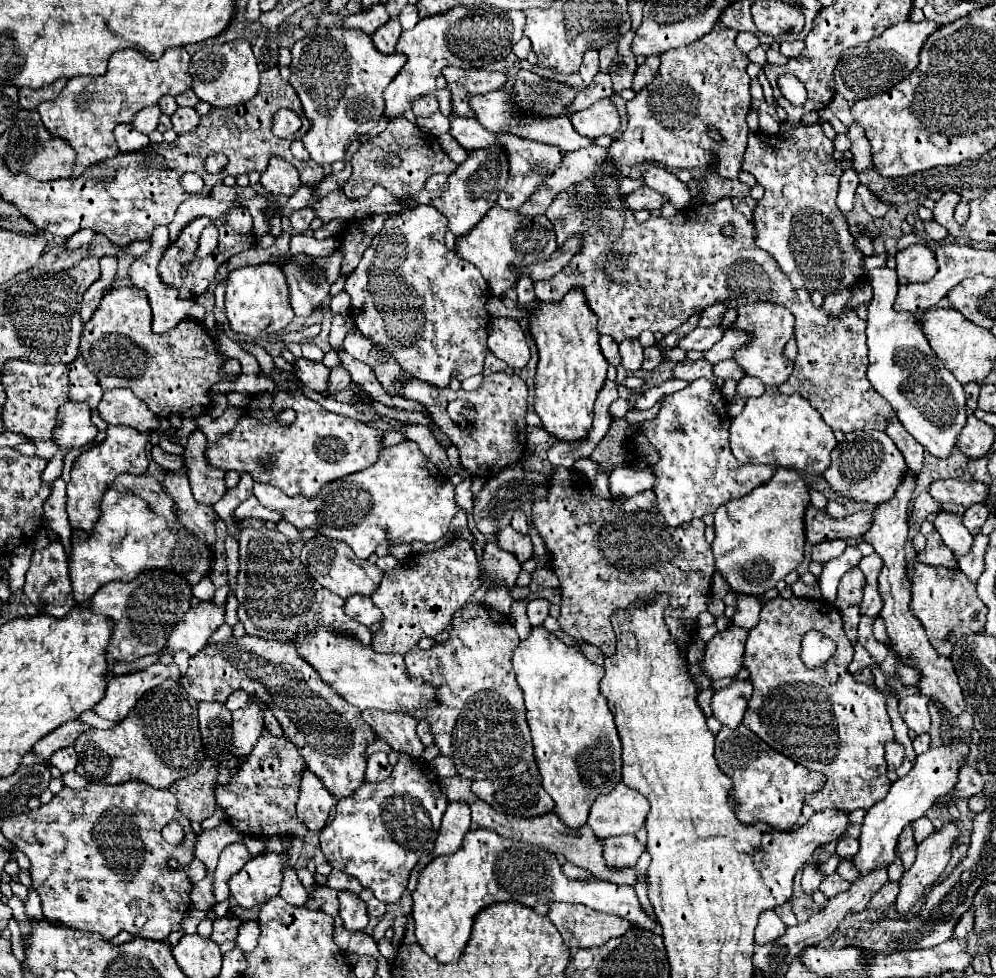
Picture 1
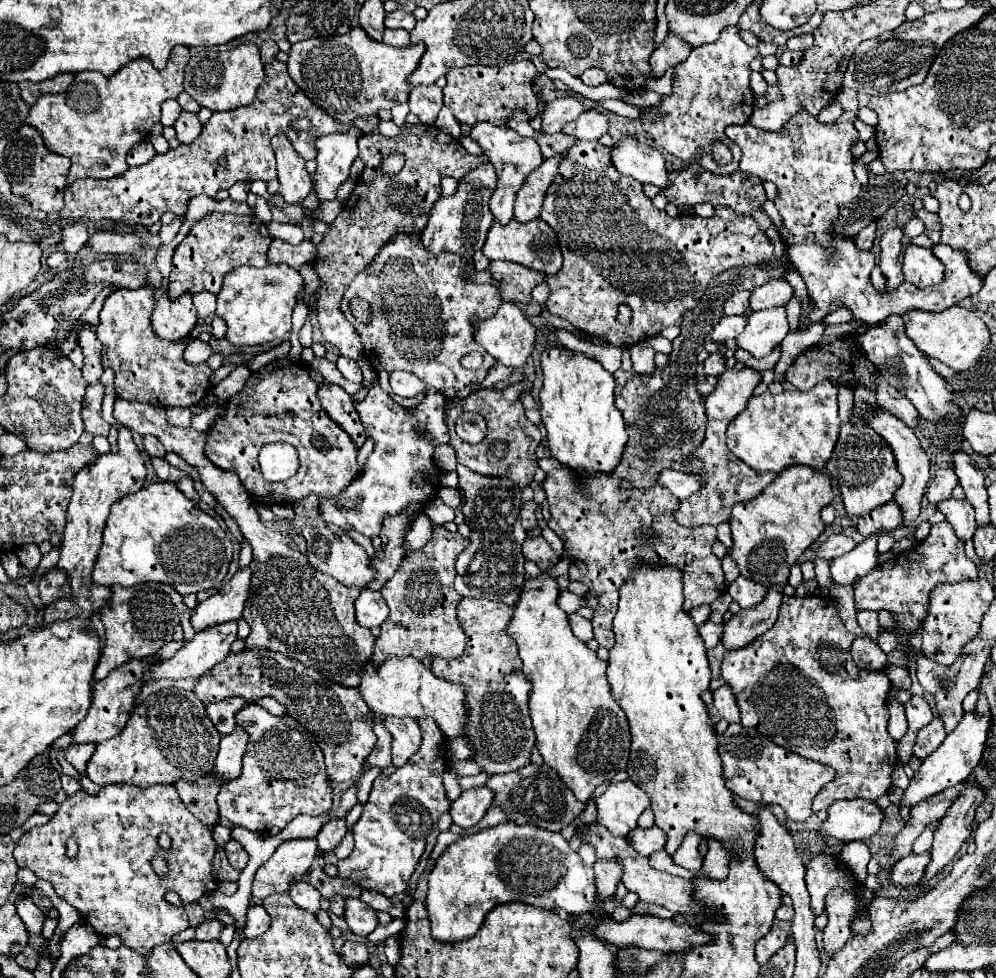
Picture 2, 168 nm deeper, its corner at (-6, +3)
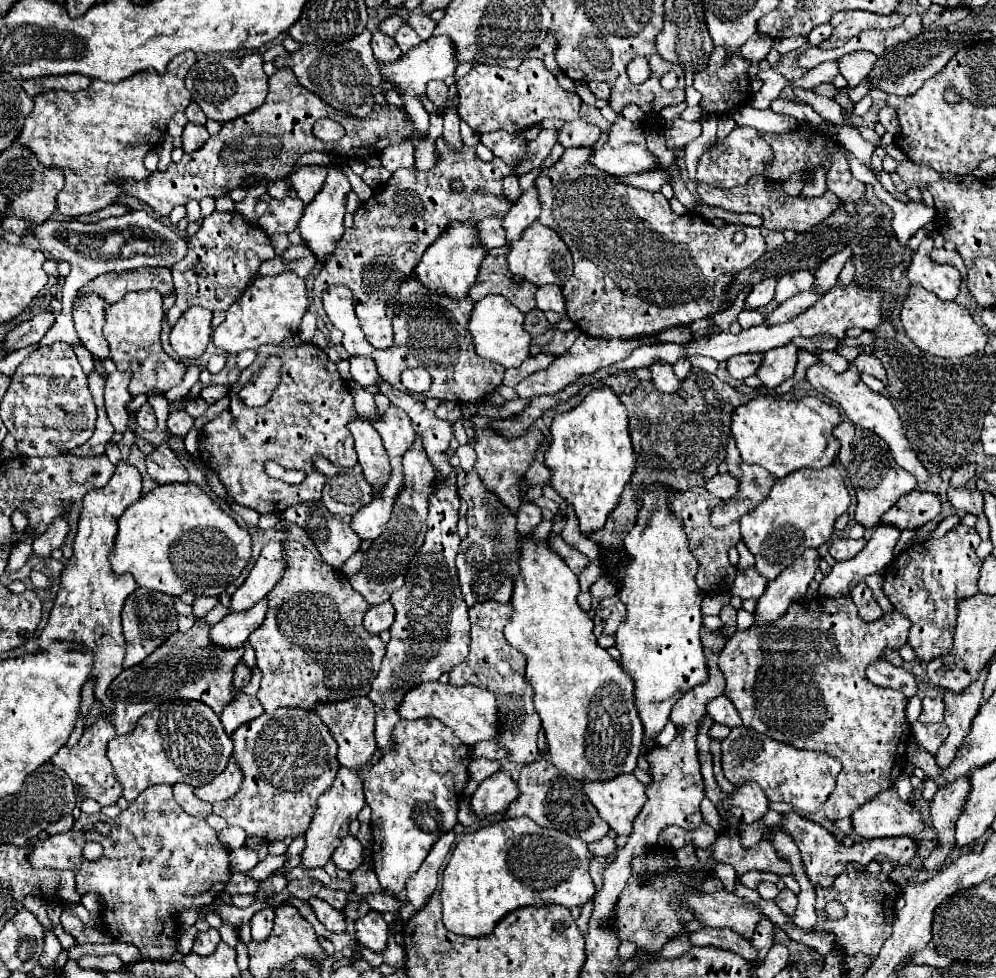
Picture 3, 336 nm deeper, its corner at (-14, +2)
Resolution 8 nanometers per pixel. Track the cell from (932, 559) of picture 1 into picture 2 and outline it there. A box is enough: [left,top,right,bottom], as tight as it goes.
[854,521,978,645]

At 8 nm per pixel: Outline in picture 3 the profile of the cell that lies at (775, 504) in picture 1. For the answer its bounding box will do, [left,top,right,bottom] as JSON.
[740,466,850,580]

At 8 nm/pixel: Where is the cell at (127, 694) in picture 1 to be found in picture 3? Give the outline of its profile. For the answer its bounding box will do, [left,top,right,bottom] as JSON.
[210,604,264,650]

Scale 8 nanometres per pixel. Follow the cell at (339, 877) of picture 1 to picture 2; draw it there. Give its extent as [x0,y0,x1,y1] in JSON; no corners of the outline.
[310,867,362,899]

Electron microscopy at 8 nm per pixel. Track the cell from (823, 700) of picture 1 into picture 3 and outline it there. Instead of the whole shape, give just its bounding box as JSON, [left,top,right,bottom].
[718,596,910,820]

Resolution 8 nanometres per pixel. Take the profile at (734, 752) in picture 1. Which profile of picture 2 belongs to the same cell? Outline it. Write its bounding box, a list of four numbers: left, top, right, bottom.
[718,725,834,821]

